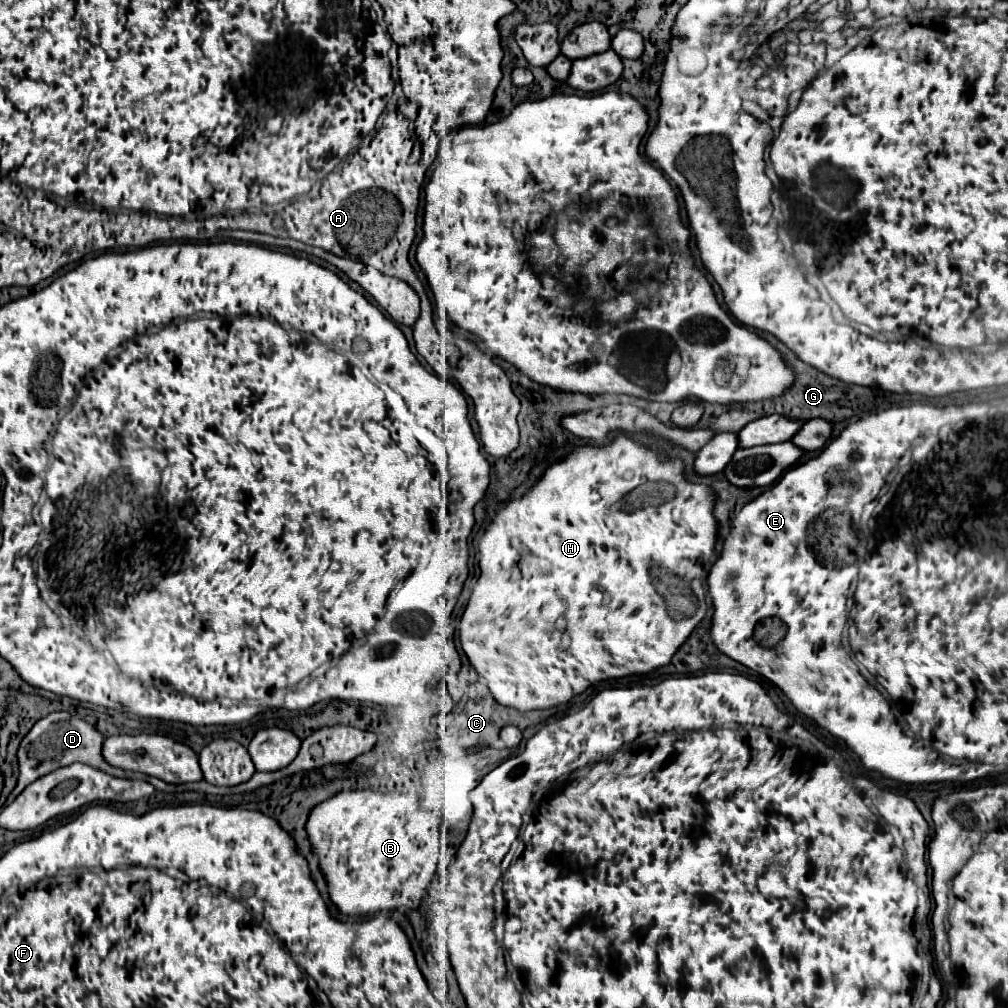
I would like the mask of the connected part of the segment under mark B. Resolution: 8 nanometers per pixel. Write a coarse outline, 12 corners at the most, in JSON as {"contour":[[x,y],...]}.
{"contour":[[341,790],[305,830],[347,916],[419,908],[441,818]]}

